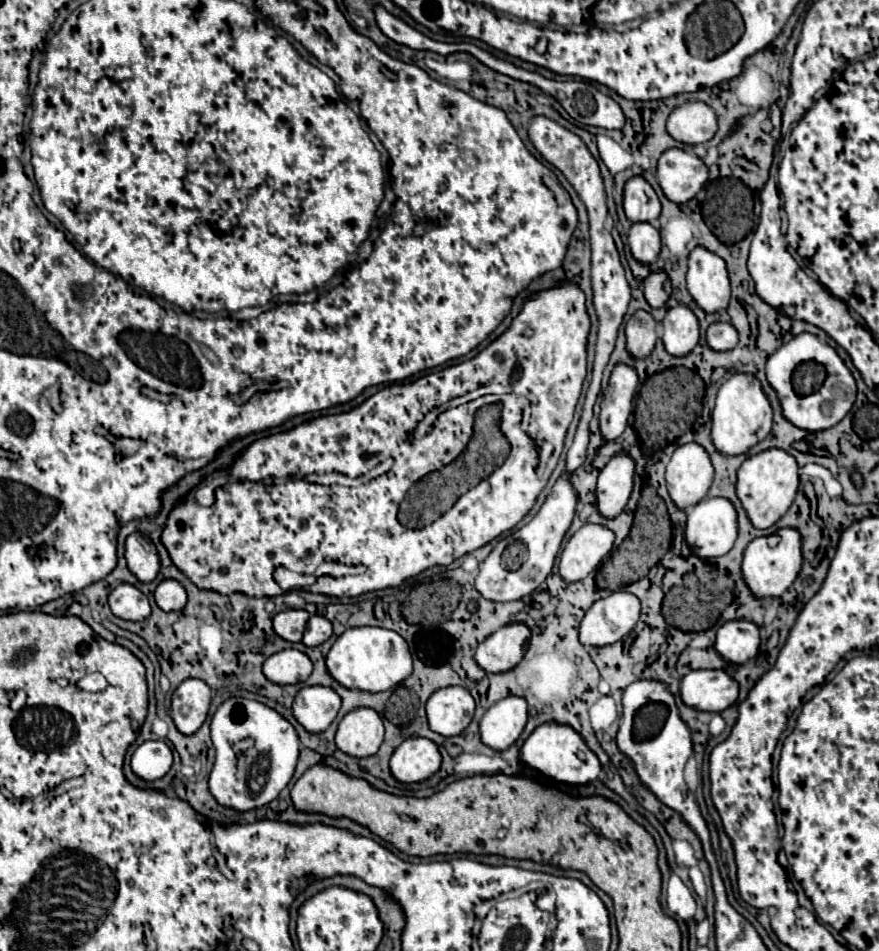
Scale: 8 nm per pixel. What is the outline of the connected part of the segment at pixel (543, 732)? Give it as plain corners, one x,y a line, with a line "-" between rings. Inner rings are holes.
545,723
539,725
529,739
521,747
521,763
539,771
541,775
547,775
559,783
567,785
587,785
591,781
597,781
601,773
601,763
595,757
595,753
585,745
581,735
577,735
571,727
557,725
557,723

